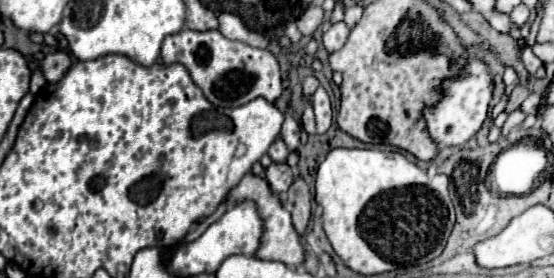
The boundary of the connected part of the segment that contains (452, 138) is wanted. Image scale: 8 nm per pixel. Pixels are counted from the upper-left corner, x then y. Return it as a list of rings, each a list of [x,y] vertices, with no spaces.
[[[472,60],[466,68],[466,74],[460,74],[458,78],[452,78],[452,80],[444,80],[440,92],[442,92],[442,100],[436,106],[426,108],[424,112],[428,120],[428,132],[438,144],[448,144],[448,146],[464,144],[482,128],[482,124],[488,118],[488,102],[492,96],[492,76],[480,60]]]

